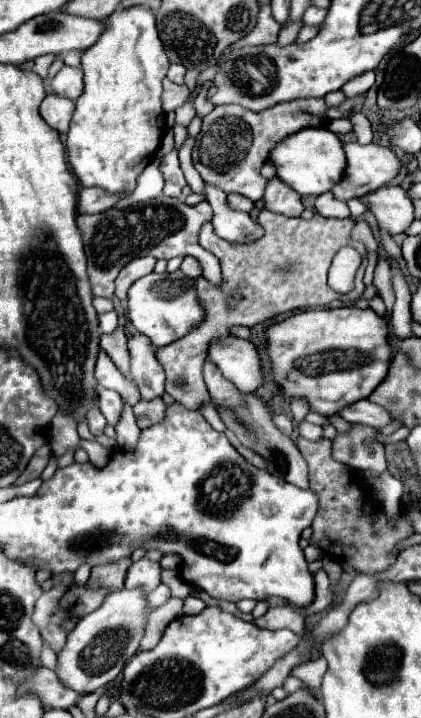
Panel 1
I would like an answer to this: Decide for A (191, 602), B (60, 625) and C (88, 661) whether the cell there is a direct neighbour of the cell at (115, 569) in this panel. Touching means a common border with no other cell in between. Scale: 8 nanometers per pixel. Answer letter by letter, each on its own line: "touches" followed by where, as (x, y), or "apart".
A: apart
B: touches (96, 589)
C: touches (116, 591)

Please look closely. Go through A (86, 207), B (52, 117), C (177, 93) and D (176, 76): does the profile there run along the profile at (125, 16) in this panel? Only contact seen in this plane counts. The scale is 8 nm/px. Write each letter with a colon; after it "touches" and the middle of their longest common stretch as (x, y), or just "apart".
A: touches (103, 189)
B: touches (70, 119)
C: touches (161, 95)
D: touches (167, 69)

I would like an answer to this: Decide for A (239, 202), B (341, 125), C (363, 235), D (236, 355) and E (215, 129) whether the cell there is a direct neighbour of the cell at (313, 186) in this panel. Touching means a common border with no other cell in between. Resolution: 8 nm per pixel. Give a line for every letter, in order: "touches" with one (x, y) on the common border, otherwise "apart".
A: apart
B: touches (330, 130)
C: apart
D: apart
E: touches (292, 134)

